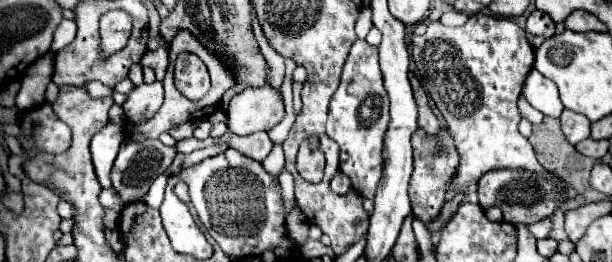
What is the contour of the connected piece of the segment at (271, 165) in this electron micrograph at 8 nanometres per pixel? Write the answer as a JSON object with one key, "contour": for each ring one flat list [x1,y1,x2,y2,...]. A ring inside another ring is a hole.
{"contour":[[275,143,275,145,273,145,273,151,269,153,267,159,261,161,261,165,265,165,265,169,269,171,269,175,273,175,275,179,279,179,279,173,283,171,283,165,285,165,281,143]]}

